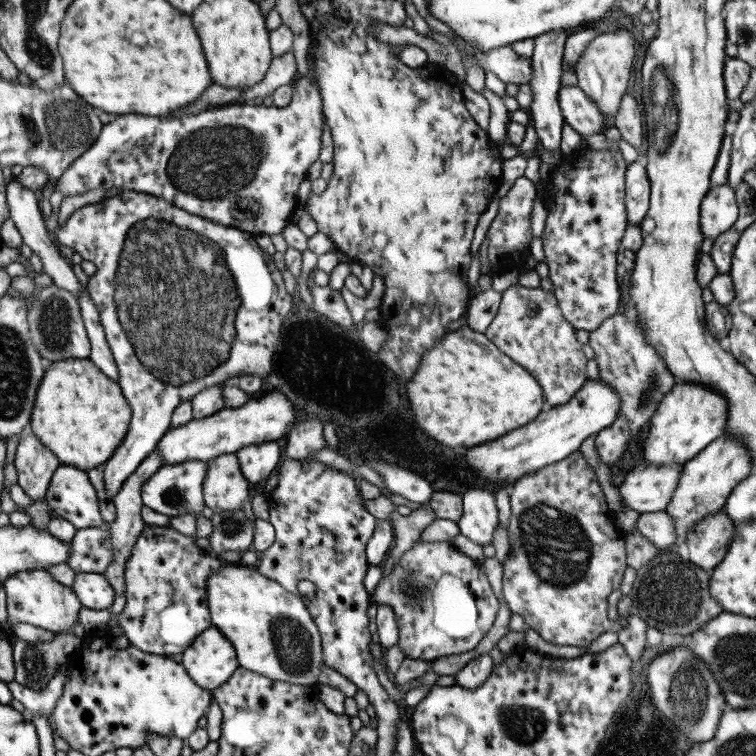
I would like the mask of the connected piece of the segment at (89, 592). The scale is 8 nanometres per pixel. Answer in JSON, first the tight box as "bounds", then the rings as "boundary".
{"bounds":[70,573,116,610],"boundary":[[[75,573],[70,587],[80,605],[91,610],[108,609],[116,596],[103,573]]]}

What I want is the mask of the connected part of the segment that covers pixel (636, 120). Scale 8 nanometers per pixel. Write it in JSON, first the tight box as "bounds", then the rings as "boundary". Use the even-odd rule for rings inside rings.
{"bounds":[610,89,641,152],"boundary":[[[629,89],[621,97],[620,105],[616,115],[610,120],[610,125],[617,128],[620,138],[627,144],[633,146],[636,152],[641,148],[641,114],[637,102],[629,94]]]}

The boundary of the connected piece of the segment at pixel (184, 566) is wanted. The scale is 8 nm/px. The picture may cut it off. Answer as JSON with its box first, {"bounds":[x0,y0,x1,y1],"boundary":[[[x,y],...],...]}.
{"bounds":[116,525,221,655],"boundary":[[[145,525],[123,567],[125,606],[116,615],[116,622],[123,629],[128,644],[156,655],[181,654],[200,632],[212,626],[206,603],[205,579],[219,567],[221,564],[217,557],[199,549],[194,538],[183,536],[170,526]]]}

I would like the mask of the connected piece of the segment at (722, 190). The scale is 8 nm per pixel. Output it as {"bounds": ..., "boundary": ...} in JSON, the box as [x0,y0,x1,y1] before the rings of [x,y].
{"bounds":[699,183,738,241],"boundary":[[[726,183],[711,186],[701,199],[699,230],[704,238],[713,241],[736,221],[737,215],[738,206],[732,188]]]}

